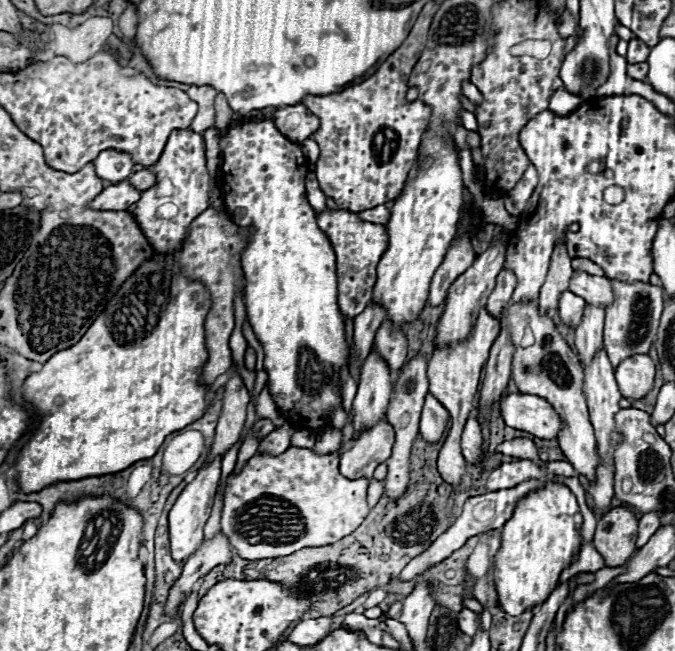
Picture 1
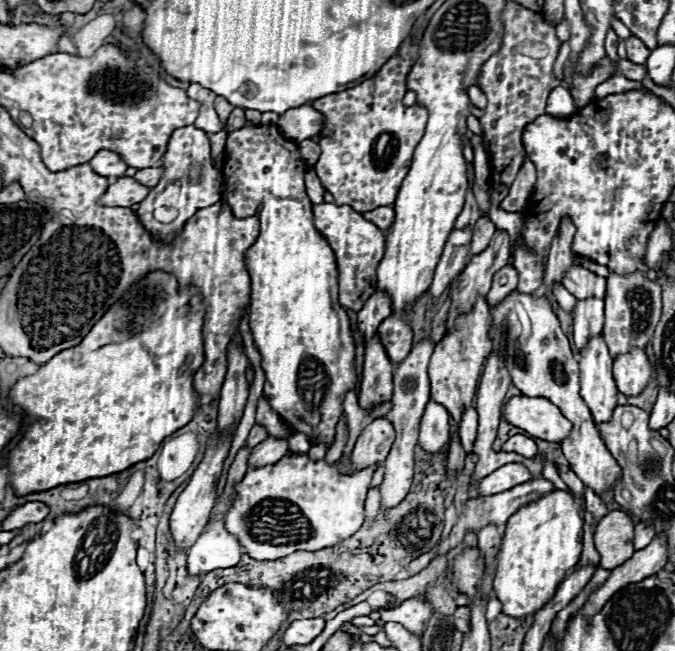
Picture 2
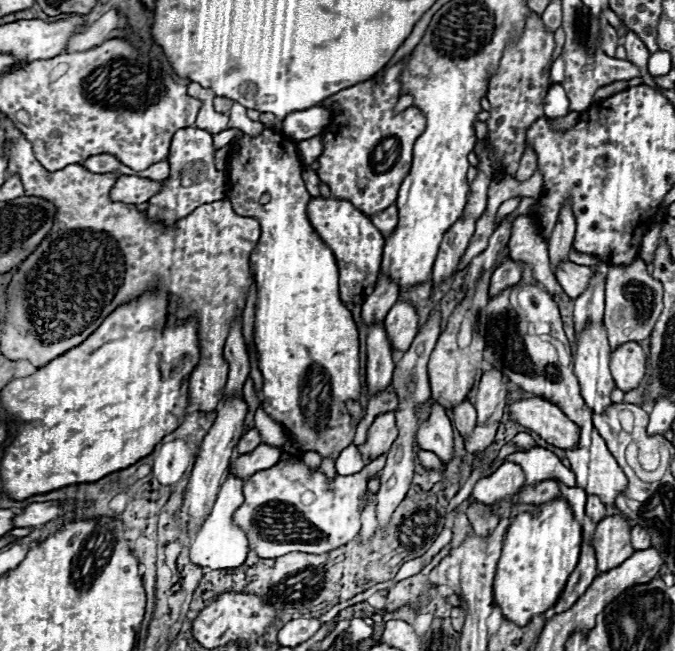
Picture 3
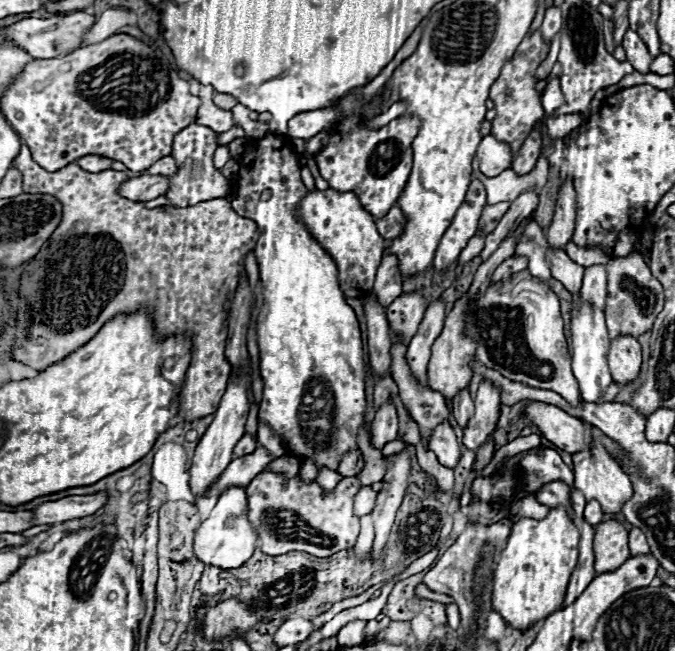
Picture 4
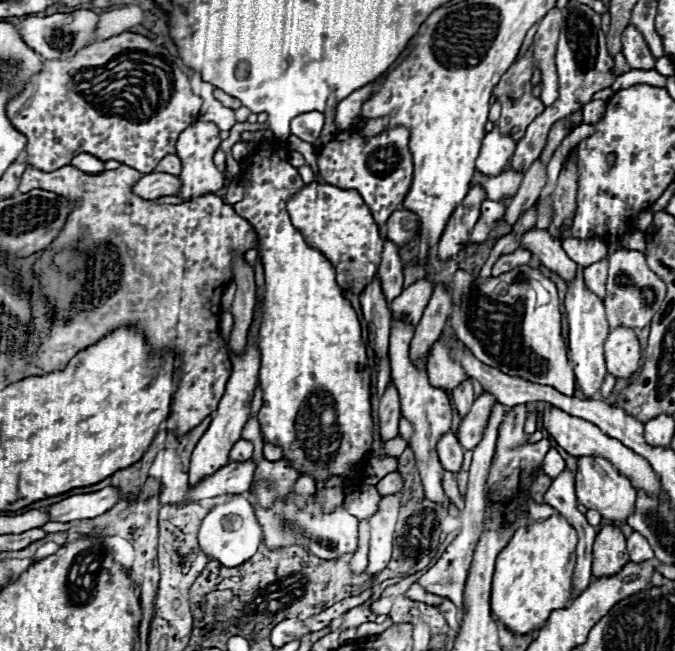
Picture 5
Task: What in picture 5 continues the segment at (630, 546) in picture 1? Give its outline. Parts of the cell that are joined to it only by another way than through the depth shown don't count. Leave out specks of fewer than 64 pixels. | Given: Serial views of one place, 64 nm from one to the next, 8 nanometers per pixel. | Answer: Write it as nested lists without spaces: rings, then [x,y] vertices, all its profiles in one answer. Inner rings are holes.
[[[606,524],[594,540],[594,564],[592,572],[596,578],[616,574],[620,566],[628,562],[628,552],[626,552],[626,538],[622,530],[614,524]]]

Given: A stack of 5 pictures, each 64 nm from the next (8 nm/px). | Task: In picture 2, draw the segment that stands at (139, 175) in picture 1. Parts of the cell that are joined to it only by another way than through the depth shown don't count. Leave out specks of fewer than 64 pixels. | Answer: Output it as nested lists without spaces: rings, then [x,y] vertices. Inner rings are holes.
[[[156,166],[156,168],[142,168],[142,170],[138,170],[138,172],[134,174],[134,178],[136,178],[140,184],[152,188],[152,186],[156,186],[156,182],[160,180],[160,174],[162,174],[162,170],[160,170],[158,166]]]

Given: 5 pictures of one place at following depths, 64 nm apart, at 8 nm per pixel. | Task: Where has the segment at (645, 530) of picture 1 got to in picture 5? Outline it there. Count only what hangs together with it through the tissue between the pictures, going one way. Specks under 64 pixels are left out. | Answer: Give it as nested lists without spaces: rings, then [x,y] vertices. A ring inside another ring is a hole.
[[[632,532],[628,536],[628,554],[630,554],[630,562],[644,562],[644,560],[652,560],[652,548],[648,546],[646,538],[640,532]]]

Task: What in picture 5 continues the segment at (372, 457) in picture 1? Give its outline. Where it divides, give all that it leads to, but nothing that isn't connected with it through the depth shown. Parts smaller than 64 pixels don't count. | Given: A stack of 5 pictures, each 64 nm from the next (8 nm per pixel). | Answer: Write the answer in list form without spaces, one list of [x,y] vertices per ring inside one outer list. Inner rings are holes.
[[[390,384],[384,396],[380,398],[380,408],[378,408],[378,434],[382,442],[398,436],[398,420],[400,420],[398,390]]]

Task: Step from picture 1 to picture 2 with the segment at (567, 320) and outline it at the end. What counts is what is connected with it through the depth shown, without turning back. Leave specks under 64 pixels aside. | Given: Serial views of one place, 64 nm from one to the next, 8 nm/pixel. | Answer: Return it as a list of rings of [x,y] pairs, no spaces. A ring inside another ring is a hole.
[[[556,286],[554,298],[556,298],[556,302],[560,304],[560,308],[562,308],[564,312],[568,312],[568,314],[572,314],[574,308],[576,308],[576,304],[578,304],[578,298],[574,298],[564,286]]]

